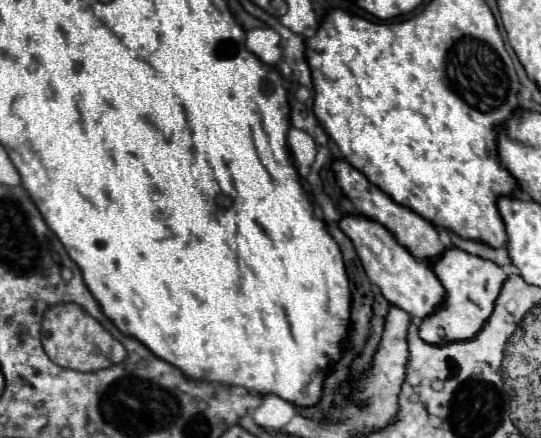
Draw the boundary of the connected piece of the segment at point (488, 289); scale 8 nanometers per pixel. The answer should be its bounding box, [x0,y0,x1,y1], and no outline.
[420,248,508,346]

